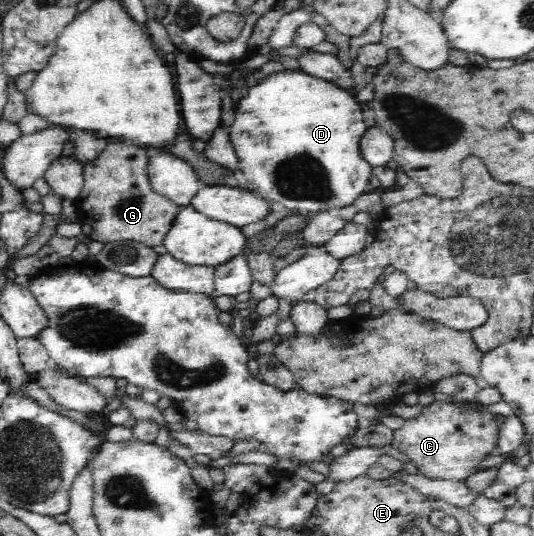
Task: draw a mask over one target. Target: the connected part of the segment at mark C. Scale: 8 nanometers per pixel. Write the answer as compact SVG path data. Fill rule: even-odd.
M434 401L424 408L418 409L417 415L413 418L406 419L402 428L393 429L393 438L391 446L398 451L403 452L412 460L413 464L422 472L426 478L432 480L453 480L465 481L468 476L474 474L474 468L488 456L492 450L497 449L497 440L502 428L502 422L496 420L497 414L478 410L474 408L462 408L454 402Z

